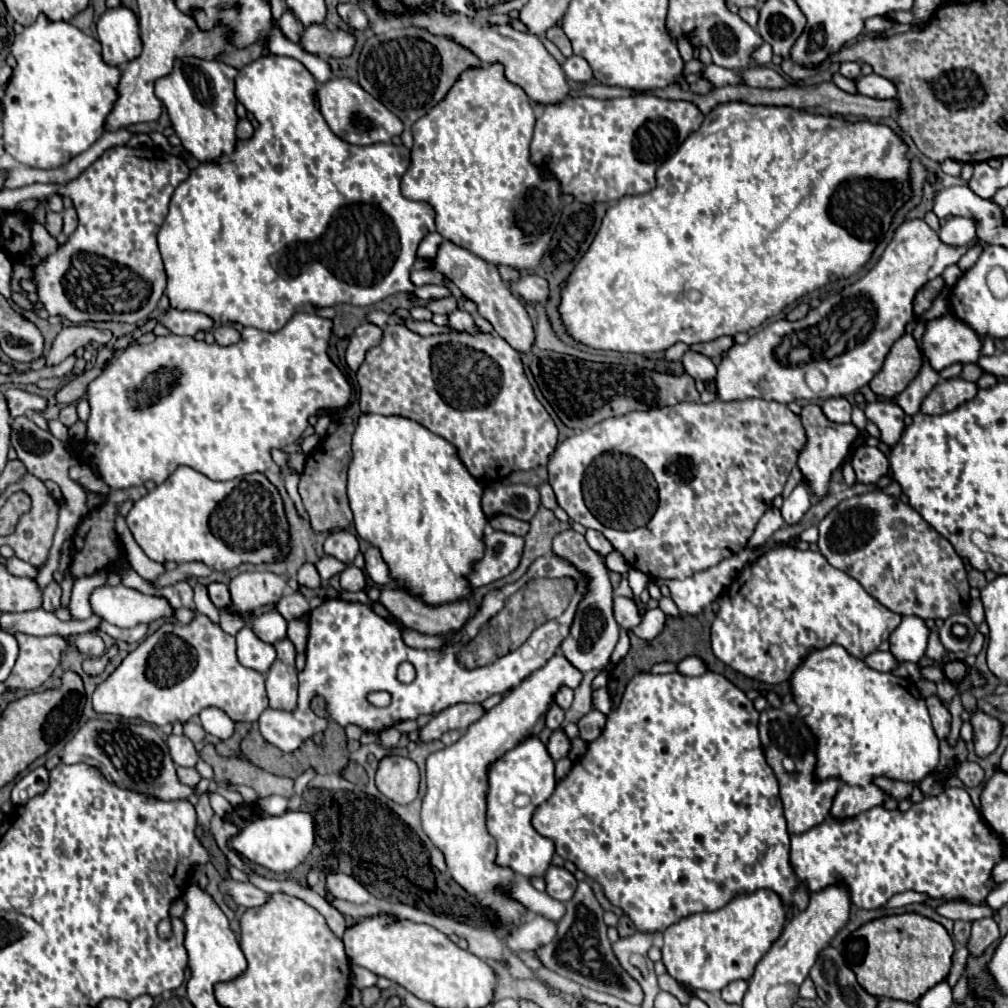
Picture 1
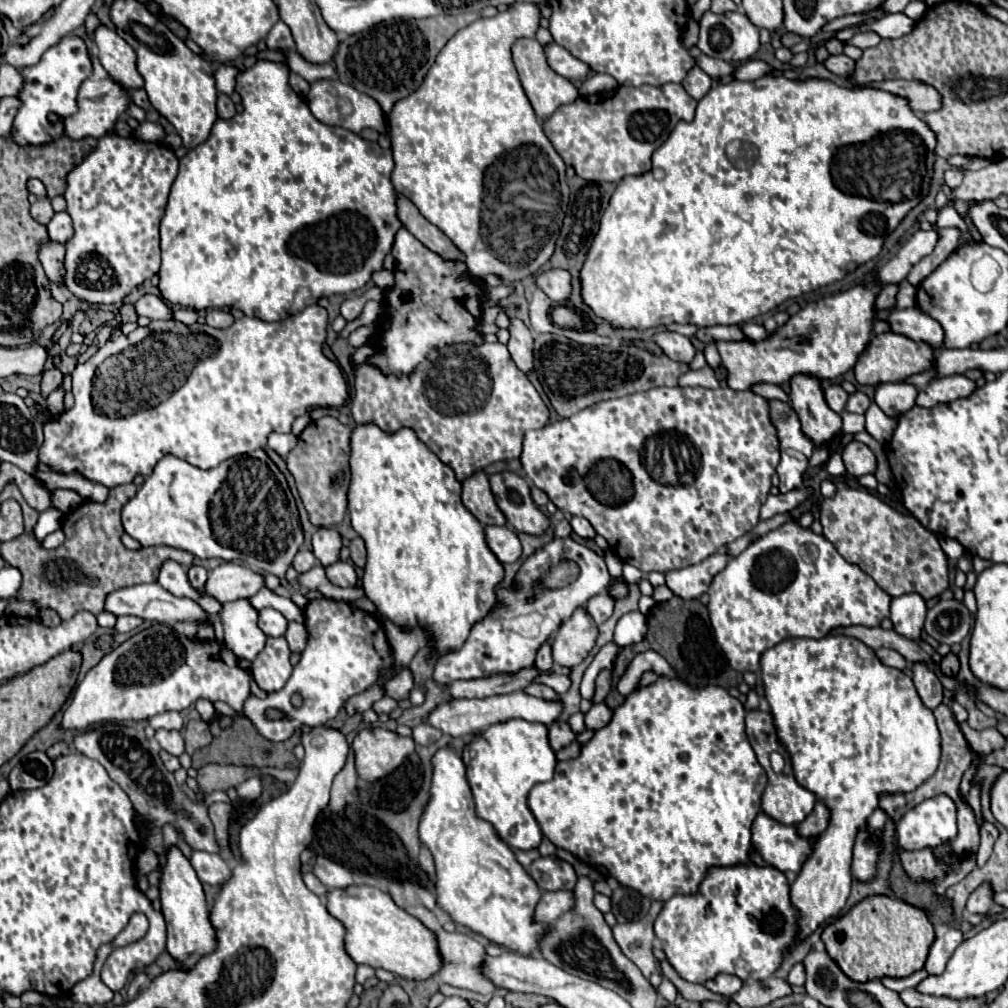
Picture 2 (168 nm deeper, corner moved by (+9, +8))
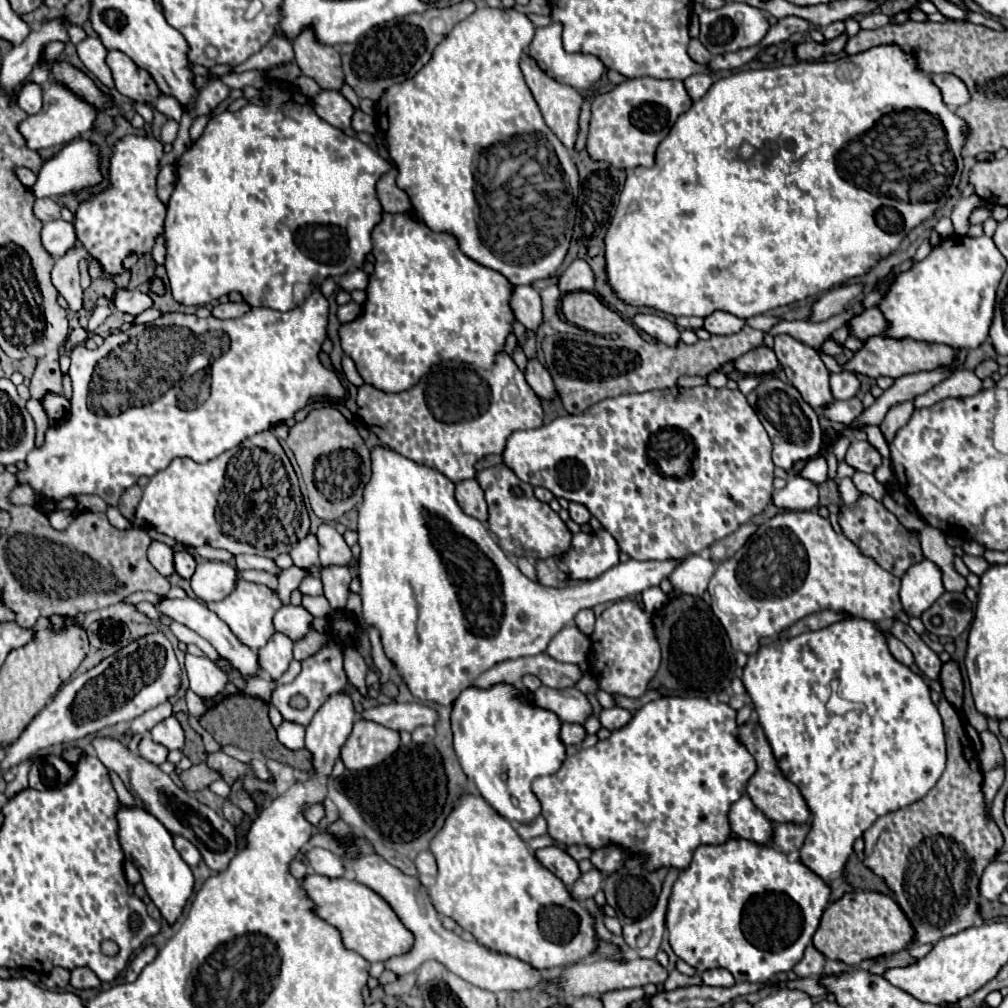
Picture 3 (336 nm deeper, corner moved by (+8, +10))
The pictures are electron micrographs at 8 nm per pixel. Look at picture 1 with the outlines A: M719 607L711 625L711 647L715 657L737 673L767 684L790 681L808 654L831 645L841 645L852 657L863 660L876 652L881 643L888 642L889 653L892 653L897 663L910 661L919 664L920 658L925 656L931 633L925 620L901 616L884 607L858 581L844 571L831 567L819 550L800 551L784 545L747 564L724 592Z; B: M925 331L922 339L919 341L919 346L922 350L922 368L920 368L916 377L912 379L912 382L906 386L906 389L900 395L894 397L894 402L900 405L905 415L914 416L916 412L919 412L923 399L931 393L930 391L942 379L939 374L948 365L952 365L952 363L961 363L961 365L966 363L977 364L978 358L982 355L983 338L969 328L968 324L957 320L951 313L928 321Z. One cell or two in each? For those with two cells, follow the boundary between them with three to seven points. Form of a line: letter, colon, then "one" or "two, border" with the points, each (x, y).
A: two, border (902, 616), (899, 624), (889, 635), (888, 641)
B: two, border (922, 350), (928, 363), (939, 373)

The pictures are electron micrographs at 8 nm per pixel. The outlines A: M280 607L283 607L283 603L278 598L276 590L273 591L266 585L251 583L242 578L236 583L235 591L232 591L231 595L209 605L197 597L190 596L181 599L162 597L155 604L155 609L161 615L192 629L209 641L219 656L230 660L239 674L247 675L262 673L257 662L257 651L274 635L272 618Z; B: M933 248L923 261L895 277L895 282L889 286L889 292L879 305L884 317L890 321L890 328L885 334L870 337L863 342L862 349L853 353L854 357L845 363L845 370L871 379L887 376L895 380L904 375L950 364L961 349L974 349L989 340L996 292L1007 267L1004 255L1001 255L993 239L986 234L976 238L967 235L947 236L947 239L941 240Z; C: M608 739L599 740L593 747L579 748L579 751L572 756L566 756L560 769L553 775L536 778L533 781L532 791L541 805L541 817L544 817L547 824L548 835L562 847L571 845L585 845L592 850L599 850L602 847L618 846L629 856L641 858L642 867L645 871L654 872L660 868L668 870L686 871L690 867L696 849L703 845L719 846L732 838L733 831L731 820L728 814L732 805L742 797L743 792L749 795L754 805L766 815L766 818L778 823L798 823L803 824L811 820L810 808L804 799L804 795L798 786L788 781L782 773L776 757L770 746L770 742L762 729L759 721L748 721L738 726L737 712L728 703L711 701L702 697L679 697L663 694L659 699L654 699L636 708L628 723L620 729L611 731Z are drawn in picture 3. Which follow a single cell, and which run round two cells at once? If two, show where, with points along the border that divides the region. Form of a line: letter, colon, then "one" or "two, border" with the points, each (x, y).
A: two, border (208, 605), (243, 644), (256, 652)
B: two, border (884, 334), (896, 338), (909, 337), (928, 342), (940, 342), (948, 345), (956, 352)
C: two, border (739, 726), (739, 738), (756, 763), (756, 770), (747, 781), (744, 788), (745, 791)

